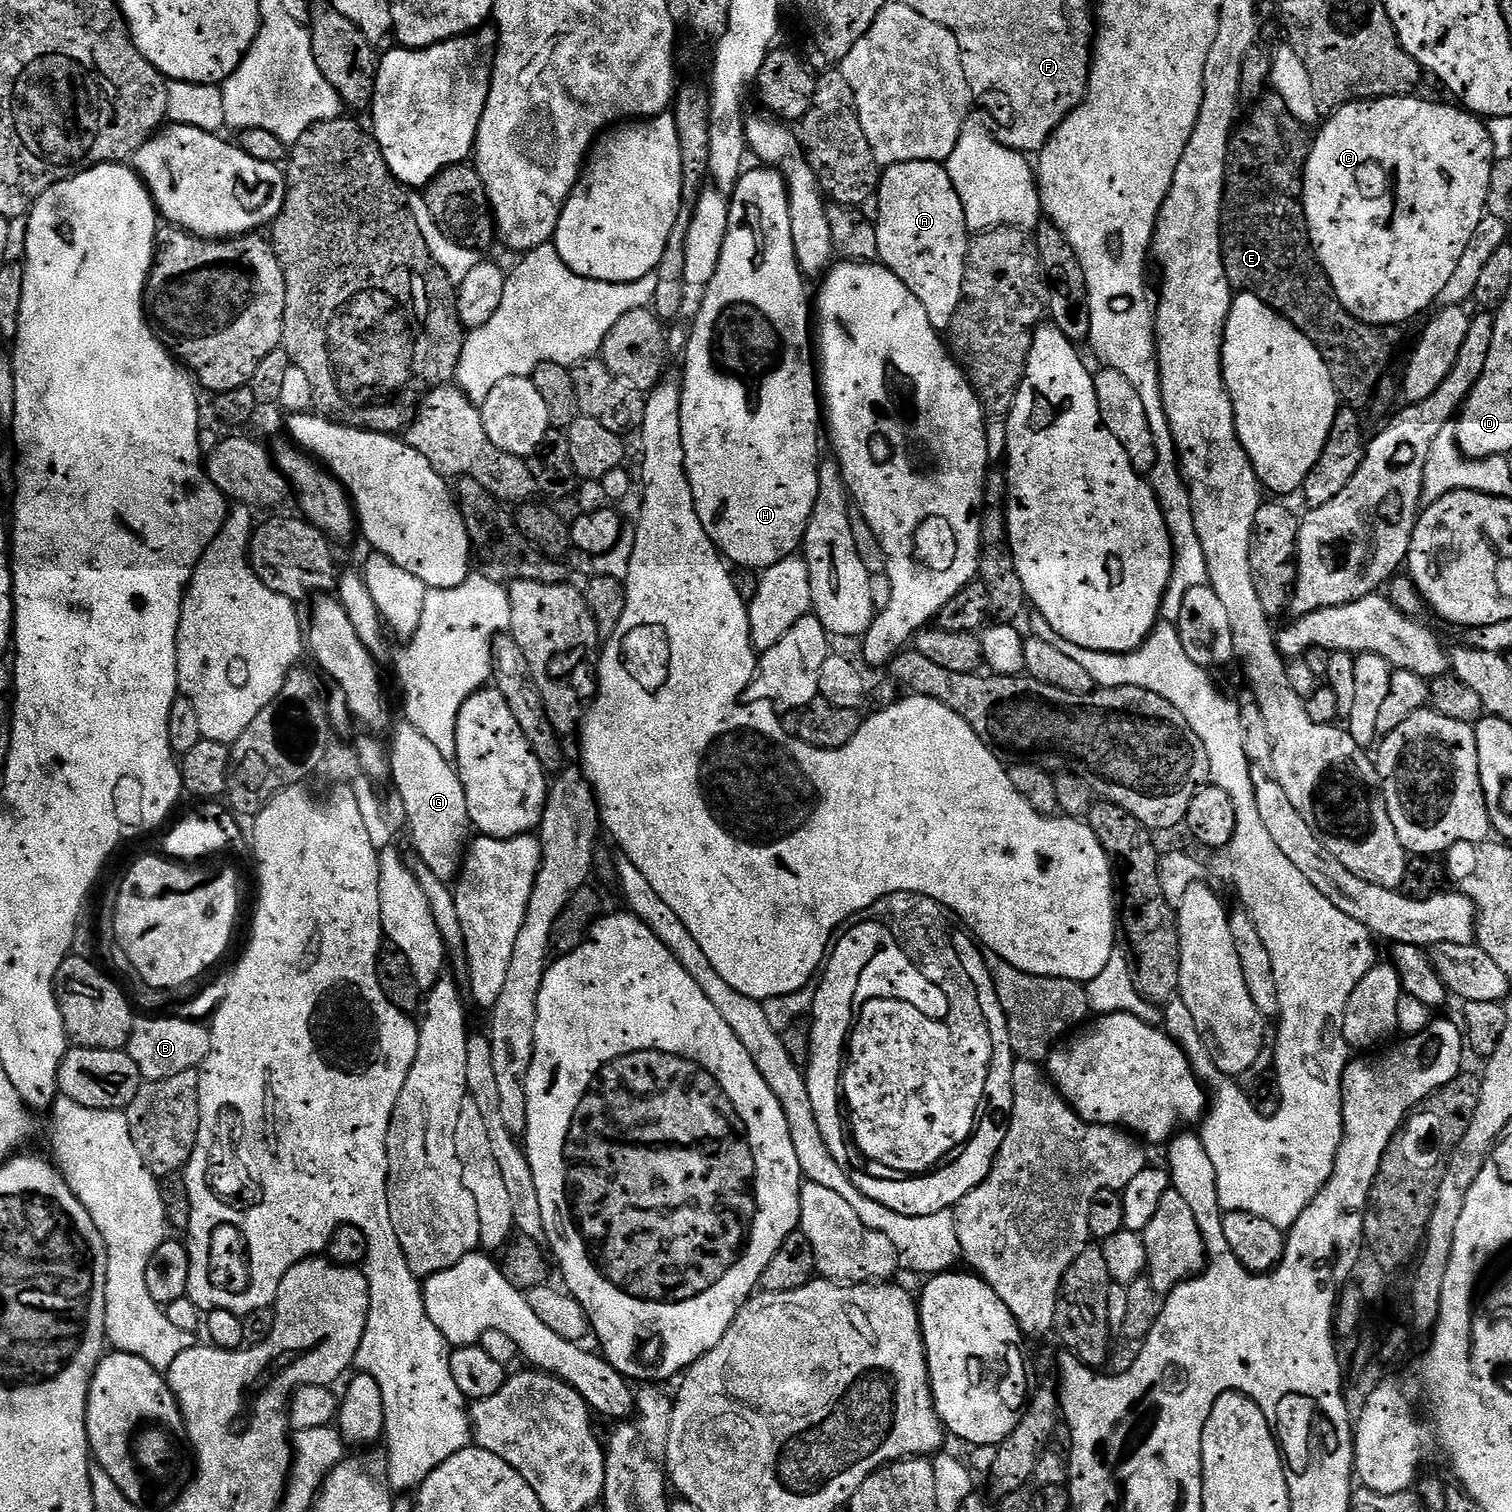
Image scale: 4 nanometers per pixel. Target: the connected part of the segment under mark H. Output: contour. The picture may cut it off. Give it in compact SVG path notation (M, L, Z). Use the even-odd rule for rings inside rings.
M756 166L756 169L745 171L741 176L739 186L736 191L731 193L730 207L728 210L728 233L726 234L726 242L722 248L720 255L720 265L714 274L714 278L710 278L708 287L703 289L700 300L700 309L696 312L696 321L692 324L692 333L688 336L688 349L684 352L684 376L682 375L682 398L681 398L681 422L682 422L682 440L684 446L684 457L686 458L686 470L690 478L690 488L694 494L694 502L696 503L696 513L702 522L702 526L706 530L706 534L711 540L716 543L720 550L721 556L725 561L731 562L733 565L741 564L744 568L757 568L763 570L774 566L778 562L782 562L786 557L793 555L804 543L804 532L808 529L808 520L812 517L814 504L818 498L818 488L820 486L820 466L822 463L822 455L820 456L820 428L822 432L822 400L818 395L818 368L814 363L814 336L808 333L808 292L804 289L806 277L800 270L800 264L796 260L796 251L794 250L794 238L792 237L792 215L790 214L790 202L788 201L788 186L784 179L784 173L771 166Z

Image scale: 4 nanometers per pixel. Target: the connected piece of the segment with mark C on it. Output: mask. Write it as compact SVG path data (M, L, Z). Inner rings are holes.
M1416 94L1384 96L1381 100L1358 100L1344 104L1319 125L1320 133L1317 136L1315 133L1308 149L1302 199L1312 248L1320 259L1320 265L1324 267L1324 273L1330 278L1332 291L1336 293L1342 306L1347 312L1354 314L1354 318L1367 324L1404 326L1407 320L1412 320L1419 312L1426 311L1432 303L1435 305L1446 282L1450 282L1450 277L1454 275L1454 269L1462 259L1462 252L1466 250L1466 246L1470 246L1470 238L1474 236L1474 230L1478 230L1478 222L1482 222L1488 212L1488 191L1494 153L1487 123L1463 107L1435 104L1432 100L1419 100L1418 97Z

